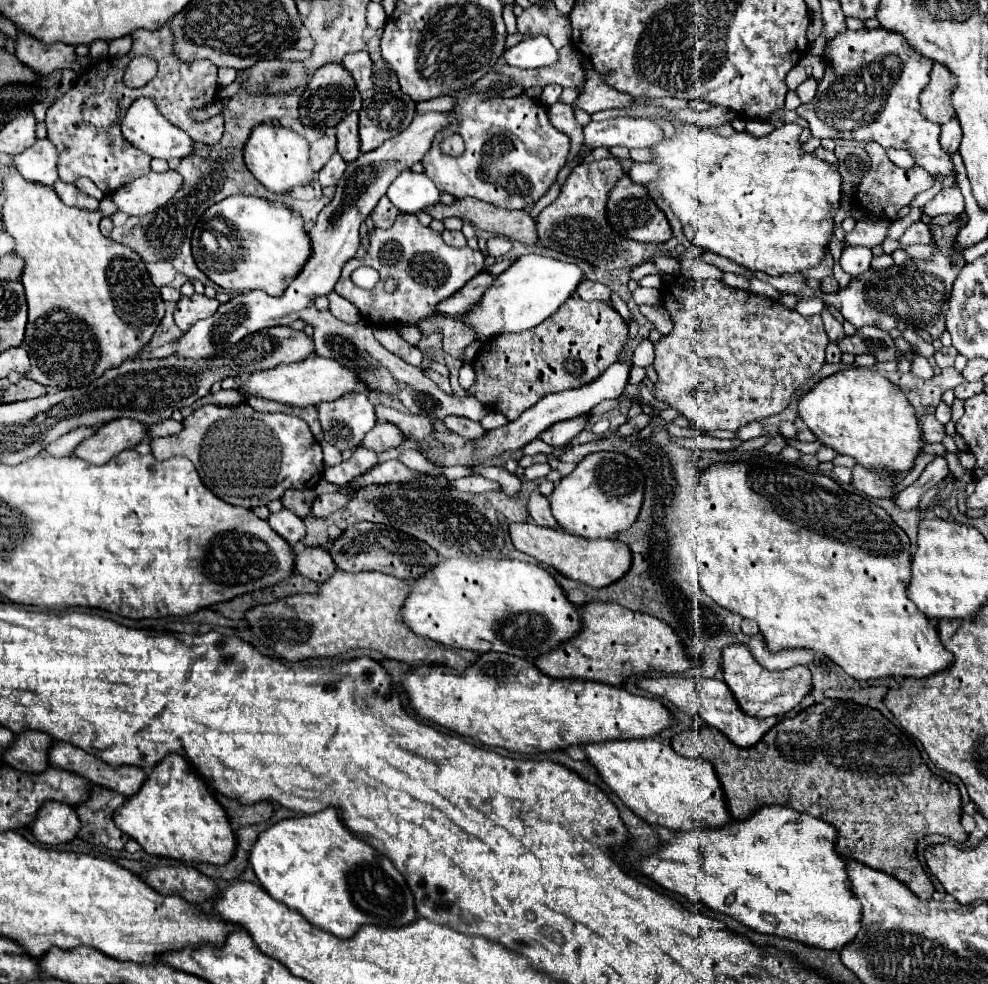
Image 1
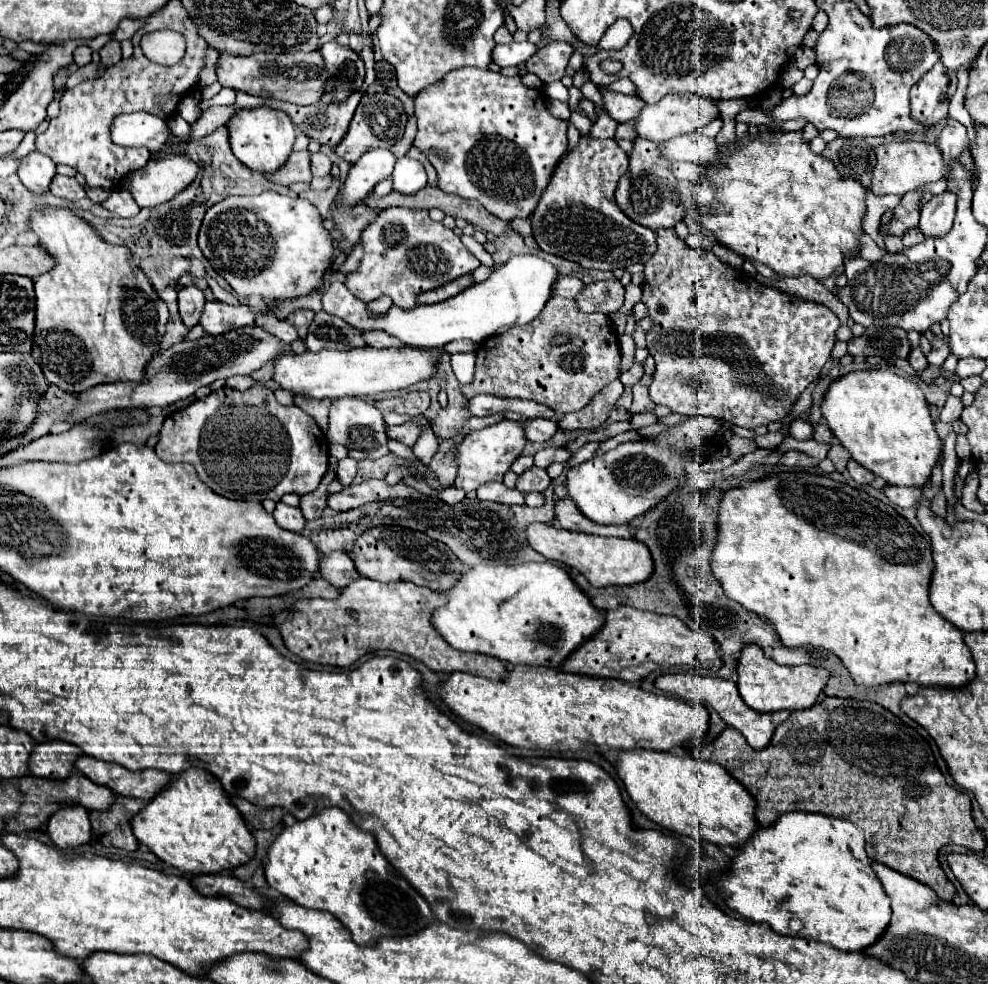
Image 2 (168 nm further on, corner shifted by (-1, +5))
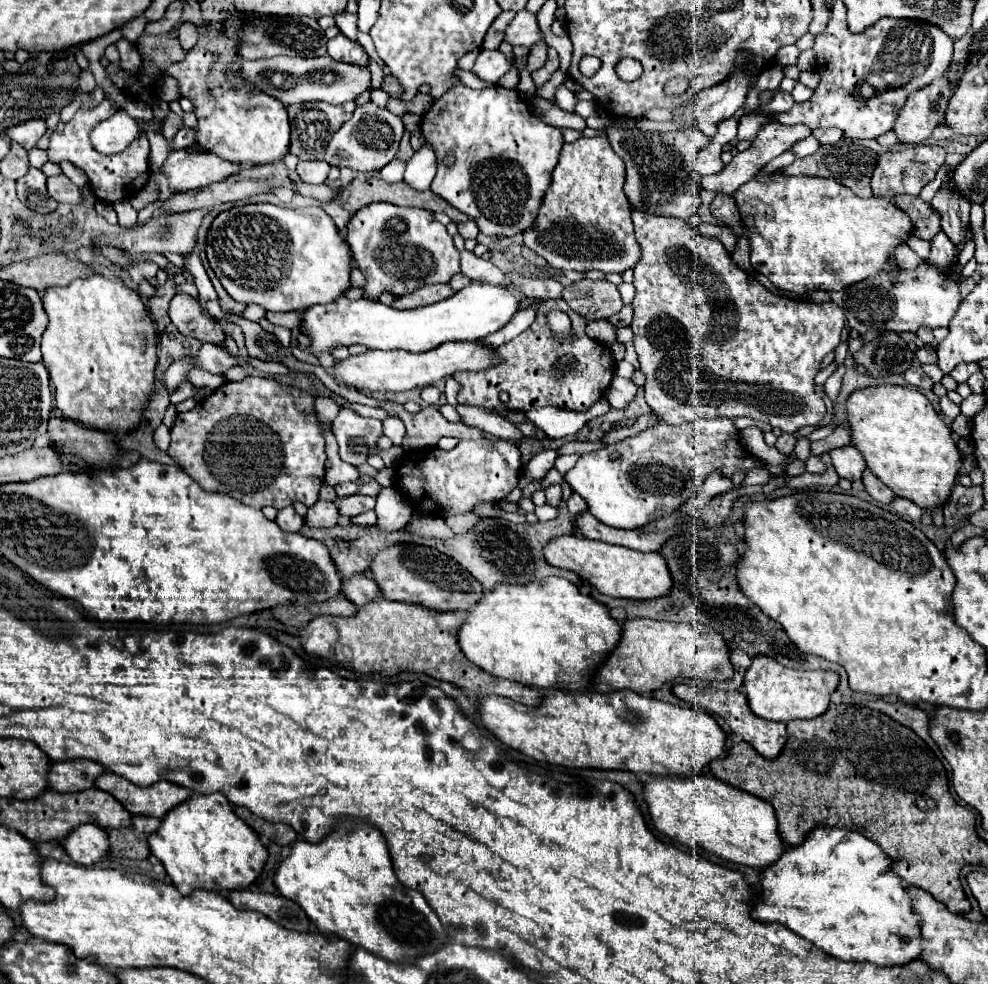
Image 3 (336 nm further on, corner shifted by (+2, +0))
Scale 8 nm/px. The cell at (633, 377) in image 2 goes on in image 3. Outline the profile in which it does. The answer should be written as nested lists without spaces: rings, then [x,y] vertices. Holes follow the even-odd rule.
[[[614,377],[608,391],[606,391],[606,399],[614,409],[624,409],[636,395],[636,385],[632,379],[624,379],[624,377]]]

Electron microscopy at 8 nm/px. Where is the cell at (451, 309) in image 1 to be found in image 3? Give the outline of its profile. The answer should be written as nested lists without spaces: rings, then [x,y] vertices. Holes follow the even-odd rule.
[[[424,285],[424,287],[416,289],[410,295],[396,297],[392,307],[396,307],[396,309],[416,309],[416,307],[424,307],[424,305],[432,305],[432,303],[444,301],[454,293],[456,291],[450,285]]]

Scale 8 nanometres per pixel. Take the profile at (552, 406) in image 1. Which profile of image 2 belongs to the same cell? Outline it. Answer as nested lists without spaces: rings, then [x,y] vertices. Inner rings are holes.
[[[503,420],[499,424],[487,426],[483,430],[477,432],[469,432],[455,456],[457,462],[457,480],[455,486],[465,490],[465,492],[473,492],[477,490],[481,484],[487,482],[503,482],[505,472],[511,470],[511,464],[521,456],[523,448],[525,448],[525,438],[523,438],[523,422],[513,422],[513,420]]]

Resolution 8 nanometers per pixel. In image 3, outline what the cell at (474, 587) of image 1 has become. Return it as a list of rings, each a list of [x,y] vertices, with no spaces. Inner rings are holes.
[[[548,577],[540,581],[532,581],[526,585],[500,585],[496,583],[492,591],[484,591],[482,599],[472,605],[466,621],[458,629],[458,645],[464,649],[466,659],[488,671],[490,675],[504,677],[510,681],[518,681],[534,687],[554,687],[564,691],[584,691],[590,683],[590,667],[594,667],[600,659],[598,653],[590,651],[586,645],[586,635],[600,635],[608,647],[616,647],[620,639],[620,625],[608,613],[608,609],[594,601],[588,595],[582,595],[574,583],[562,577]]]

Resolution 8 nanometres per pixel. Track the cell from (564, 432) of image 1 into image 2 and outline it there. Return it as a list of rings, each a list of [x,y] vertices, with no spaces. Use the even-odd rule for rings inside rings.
[[[533,418],[525,422],[525,438],[531,442],[547,442],[557,432],[557,424],[543,418]]]

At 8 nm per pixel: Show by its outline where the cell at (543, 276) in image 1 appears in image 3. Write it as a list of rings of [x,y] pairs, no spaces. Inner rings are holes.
[[[472,283],[452,297],[418,309],[400,311],[380,301],[350,301],[344,295],[326,305],[312,305],[302,319],[302,329],[312,337],[310,349],[314,353],[328,351],[336,345],[360,343],[368,349],[404,349],[412,353],[432,351],[448,341],[478,341],[490,333],[500,331],[518,313],[524,295],[512,283],[492,285],[492,283]]]

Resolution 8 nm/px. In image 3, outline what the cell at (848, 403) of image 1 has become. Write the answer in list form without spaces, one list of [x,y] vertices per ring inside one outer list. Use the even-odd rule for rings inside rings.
[[[900,385],[856,389],[846,401],[846,413],[852,445],[884,485],[922,509],[934,509],[946,503],[962,455],[950,437],[950,427],[918,389]]]

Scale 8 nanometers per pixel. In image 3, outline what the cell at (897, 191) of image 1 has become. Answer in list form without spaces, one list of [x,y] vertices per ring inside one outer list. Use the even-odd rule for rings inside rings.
[[[918,145],[904,151],[888,151],[878,155],[876,169],[872,173],[872,193],[876,197],[894,197],[894,195],[918,195],[920,189],[932,181],[938,169],[944,165],[946,151],[936,145]]]

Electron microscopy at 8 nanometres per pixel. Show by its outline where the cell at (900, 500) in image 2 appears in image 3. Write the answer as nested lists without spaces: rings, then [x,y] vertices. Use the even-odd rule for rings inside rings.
[[[868,469],[864,471],[864,477],[862,477],[862,483],[864,483],[864,487],[866,487],[866,491],[870,493],[870,497],[874,499],[874,501],[878,501],[878,503],[890,503],[892,501],[892,497],[896,497],[894,493],[892,493],[892,489],[888,489],[880,479],[876,479]]]

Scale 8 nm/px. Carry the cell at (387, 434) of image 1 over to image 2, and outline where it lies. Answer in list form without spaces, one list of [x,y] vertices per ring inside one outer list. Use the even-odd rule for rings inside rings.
[[[409,420],[401,426],[391,426],[391,428],[387,428],[387,436],[395,438],[395,440],[407,444],[407,446],[413,446],[417,442],[417,438],[421,436],[421,424]]]

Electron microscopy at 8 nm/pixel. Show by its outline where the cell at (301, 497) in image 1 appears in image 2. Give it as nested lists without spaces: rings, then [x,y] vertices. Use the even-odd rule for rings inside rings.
[[[327,472],[317,490],[301,496],[301,506],[299,508],[305,516],[305,520],[315,520],[315,518],[323,516],[323,510],[327,508],[327,486],[329,486],[331,480],[335,480],[335,474]]]

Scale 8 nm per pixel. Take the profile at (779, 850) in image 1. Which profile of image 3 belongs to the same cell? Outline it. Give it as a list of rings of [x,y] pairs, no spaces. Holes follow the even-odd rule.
[[[816,827],[816,831],[804,839],[804,845],[786,847],[776,863],[762,869],[760,895],[754,901],[750,915],[760,923],[776,921],[842,961],[868,961],[880,967],[908,963],[922,951],[918,915],[912,911],[904,895],[902,879],[890,865],[892,861],[880,845],[862,833],[838,827]]]

